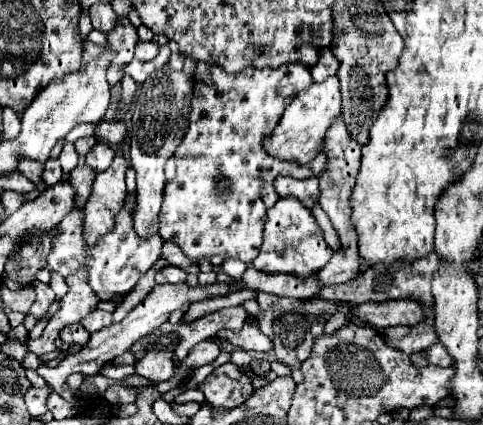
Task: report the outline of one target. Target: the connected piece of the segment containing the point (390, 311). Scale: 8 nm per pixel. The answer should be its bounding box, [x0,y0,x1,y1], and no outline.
[354,300,424,328]

